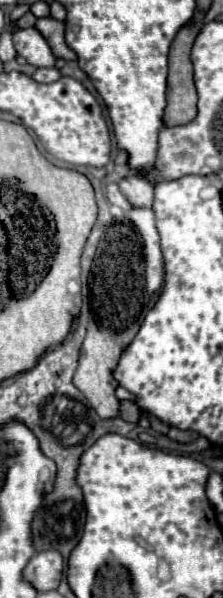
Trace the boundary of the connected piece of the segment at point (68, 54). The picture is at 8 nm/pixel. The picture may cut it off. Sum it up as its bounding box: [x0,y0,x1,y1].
[35,18,77,60]

